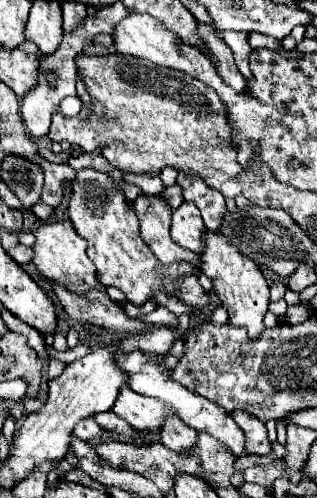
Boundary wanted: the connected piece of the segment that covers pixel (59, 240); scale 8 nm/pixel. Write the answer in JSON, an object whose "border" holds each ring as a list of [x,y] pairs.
{"border":[[[70,221],[44,223],[44,225],[36,227],[32,233],[36,237],[36,243],[32,245],[32,251],[34,251],[32,263],[44,277],[58,281],[60,285],[68,287],[72,293],[86,293],[90,289],[106,291],[106,287],[102,287],[102,283],[96,277],[96,267],[90,263],[90,259],[86,255],[86,239],[82,239],[76,233],[76,229],[74,229],[74,225],[70,225]]]}

